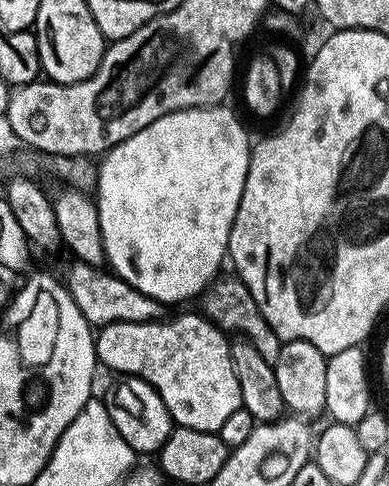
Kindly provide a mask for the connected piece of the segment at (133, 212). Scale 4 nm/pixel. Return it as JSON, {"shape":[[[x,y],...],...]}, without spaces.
{"shape":[[[222,104],[209,105],[206,109],[182,109],[173,111],[169,115],[161,115],[149,127],[137,131],[137,135],[130,137],[128,141],[122,141],[102,154],[97,165],[95,181],[95,216],[99,222],[99,239],[103,247],[103,256],[110,272],[121,278],[129,287],[136,289],[141,295],[160,301],[164,307],[171,307],[178,301],[191,301],[207,292],[209,286],[220,276],[219,268],[227,257],[227,244],[229,243],[229,231],[233,227],[233,219],[237,219],[237,207],[241,203],[241,191],[245,191],[245,175],[249,171],[249,159],[253,148],[252,138],[247,138],[241,122],[235,118],[231,109],[223,109]]]}

